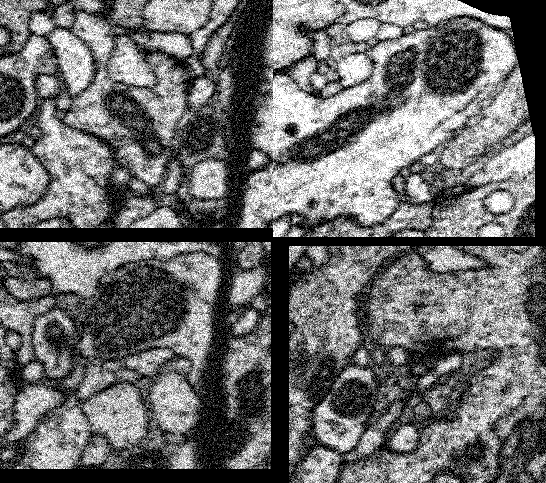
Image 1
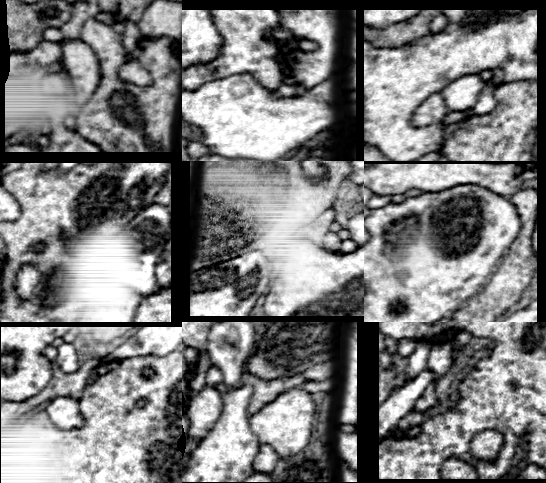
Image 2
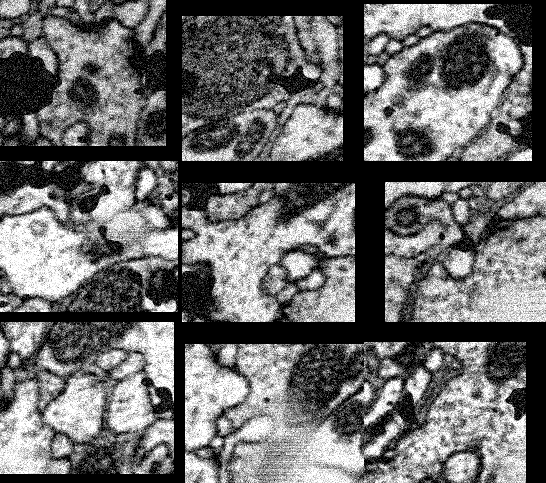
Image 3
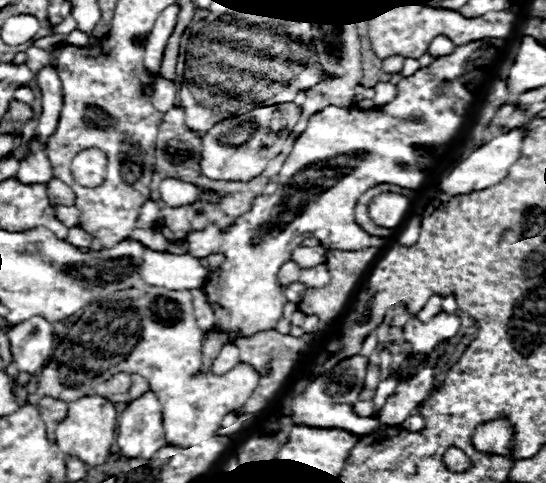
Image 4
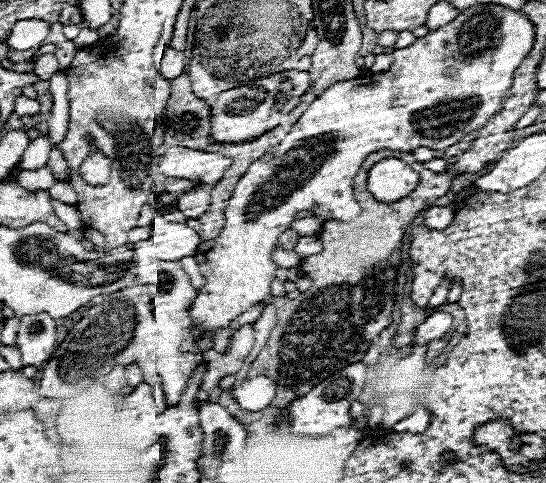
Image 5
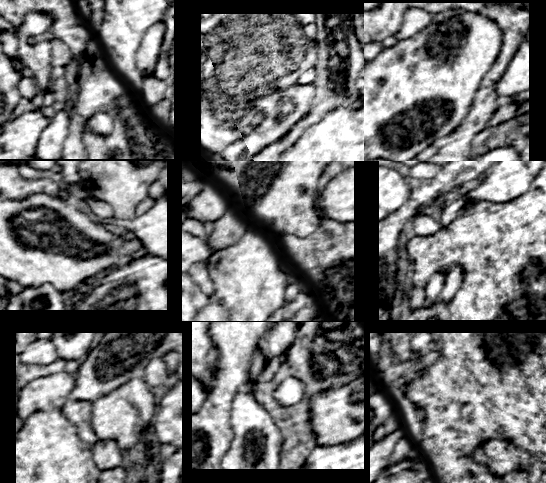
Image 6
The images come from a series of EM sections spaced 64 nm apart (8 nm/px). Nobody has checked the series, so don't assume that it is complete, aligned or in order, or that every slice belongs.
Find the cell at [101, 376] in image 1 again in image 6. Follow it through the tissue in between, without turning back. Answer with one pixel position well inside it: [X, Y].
[78, 412]

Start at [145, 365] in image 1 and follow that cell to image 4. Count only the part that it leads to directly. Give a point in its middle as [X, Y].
[120, 384]

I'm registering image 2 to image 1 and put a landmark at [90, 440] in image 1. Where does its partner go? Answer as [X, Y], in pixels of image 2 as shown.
[257, 452]

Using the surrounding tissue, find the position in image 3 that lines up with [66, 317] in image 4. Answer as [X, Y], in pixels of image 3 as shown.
[66, 293]

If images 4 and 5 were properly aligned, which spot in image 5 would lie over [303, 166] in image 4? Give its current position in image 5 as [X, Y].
[306, 139]

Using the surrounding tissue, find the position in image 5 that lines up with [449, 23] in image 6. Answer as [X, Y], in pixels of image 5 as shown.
[480, 15]

